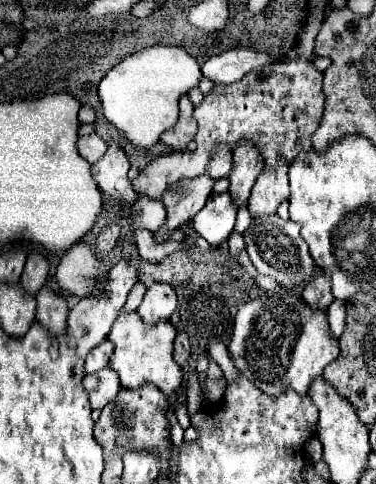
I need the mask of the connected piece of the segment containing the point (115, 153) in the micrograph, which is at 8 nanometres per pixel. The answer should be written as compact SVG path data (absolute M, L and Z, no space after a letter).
M115 142L107 146L107 152L103 154L103 158L91 164L91 174L97 180L101 192L111 196L111 200L135 202L139 196L135 194L127 172L129 172L127 154Z

